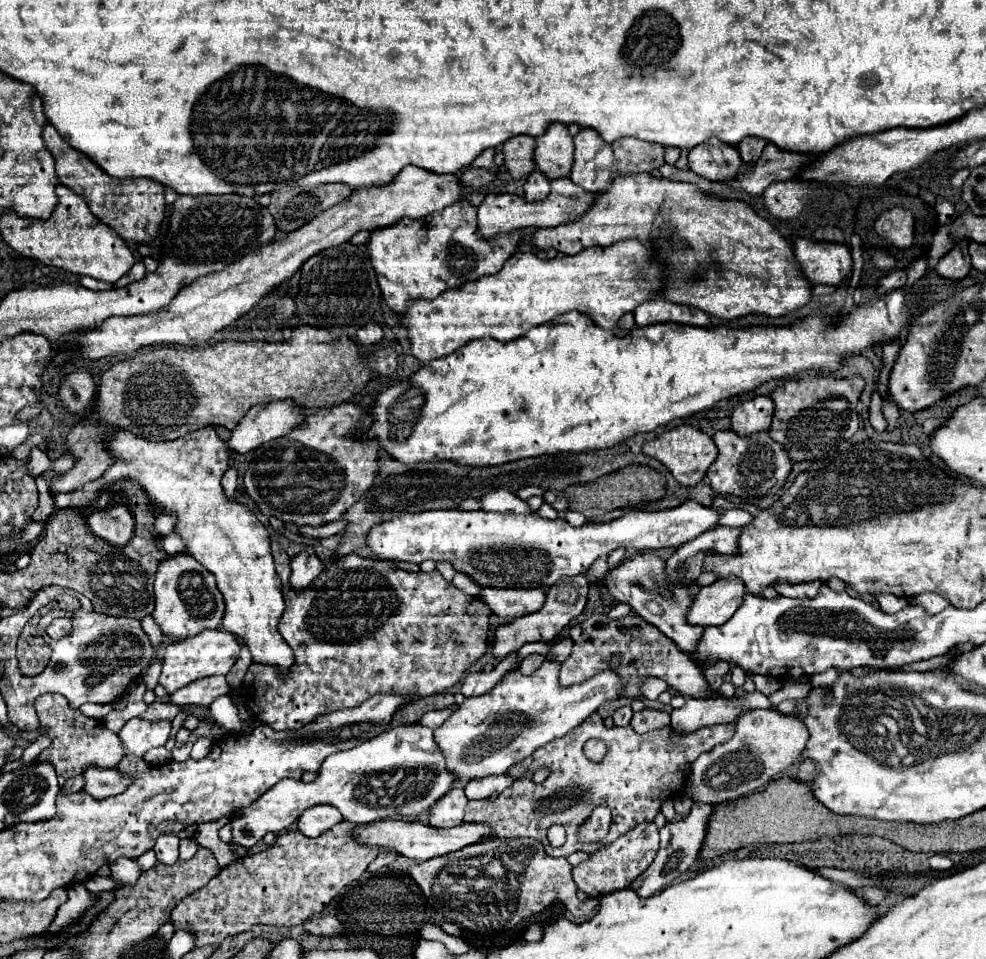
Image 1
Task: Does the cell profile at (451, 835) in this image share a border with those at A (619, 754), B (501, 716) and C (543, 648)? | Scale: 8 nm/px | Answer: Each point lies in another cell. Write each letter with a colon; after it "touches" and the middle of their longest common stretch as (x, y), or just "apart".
A: touches (485, 822)
B: apart
C: apart

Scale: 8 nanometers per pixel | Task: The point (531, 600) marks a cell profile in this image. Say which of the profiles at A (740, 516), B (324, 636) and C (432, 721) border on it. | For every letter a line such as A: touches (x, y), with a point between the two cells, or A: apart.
A: apart
B: touches (486, 605)
C: apart

